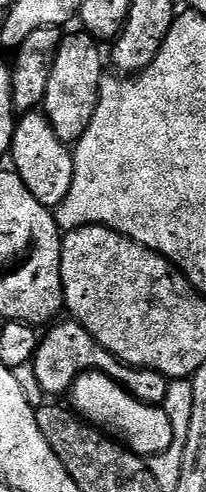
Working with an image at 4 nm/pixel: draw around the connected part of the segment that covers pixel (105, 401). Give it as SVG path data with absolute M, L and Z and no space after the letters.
M106 370L85 372L76 378L68 393L73 411L99 430L113 434L130 451L143 458L158 456L174 444L174 424L168 413L158 404L149 404L141 395L129 392L117 384Z

